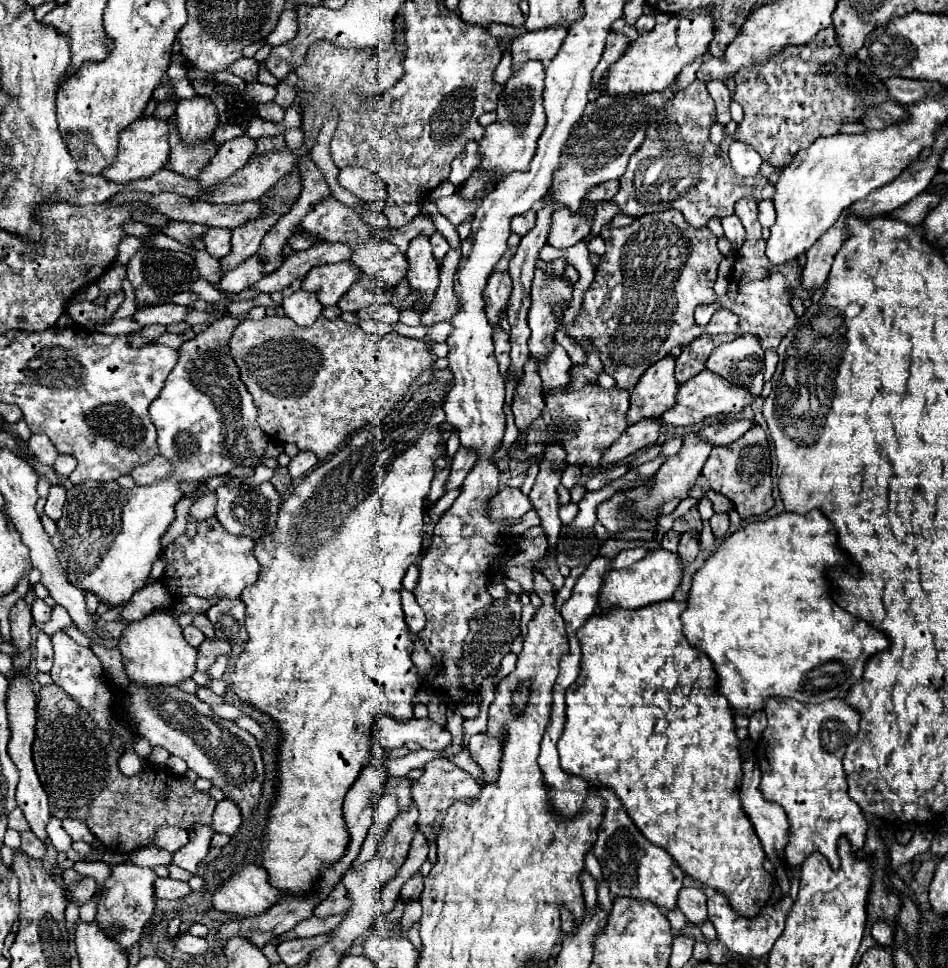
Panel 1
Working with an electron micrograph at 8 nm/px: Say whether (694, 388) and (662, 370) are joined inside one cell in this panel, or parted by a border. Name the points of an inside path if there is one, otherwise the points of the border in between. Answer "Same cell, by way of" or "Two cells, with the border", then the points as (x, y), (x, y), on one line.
Two cells, with the border (660, 418), (668, 408), (672, 408), (676, 403), (679, 385)

